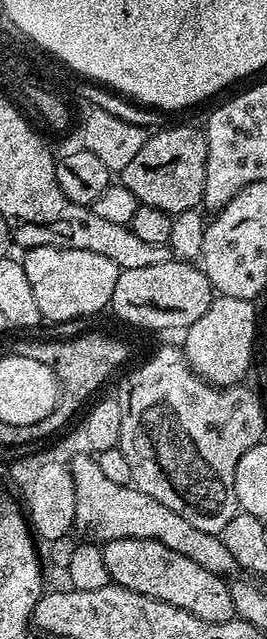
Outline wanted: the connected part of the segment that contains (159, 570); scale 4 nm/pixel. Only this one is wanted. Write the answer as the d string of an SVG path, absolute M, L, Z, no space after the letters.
M108 540L102 545L102 550L105 566L114 583L129 590L137 590L137 594L169 602L169 606L181 606L181 610L189 610L189 614L197 614L197 618L205 618L205 622L229 622L236 619L233 594L228 581L197 566L193 558L177 554L177 550L171 550L160 540Z

